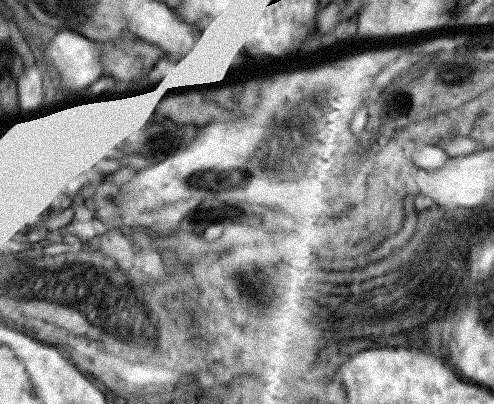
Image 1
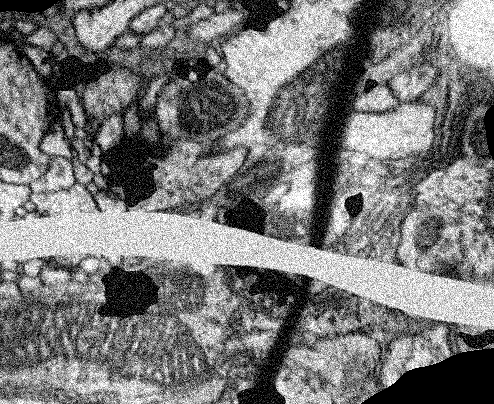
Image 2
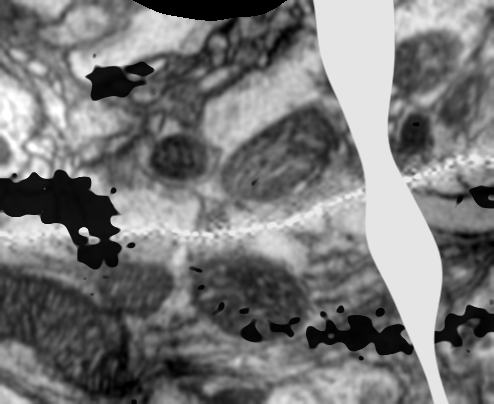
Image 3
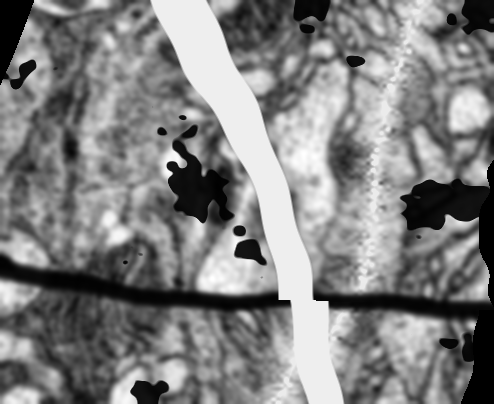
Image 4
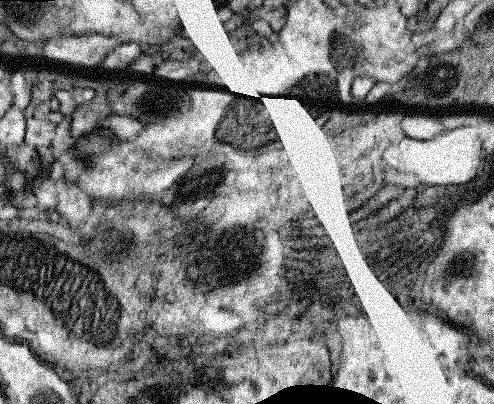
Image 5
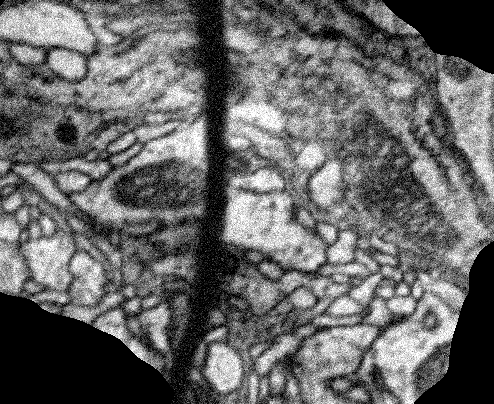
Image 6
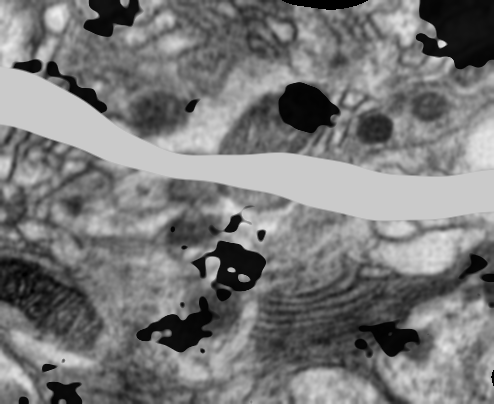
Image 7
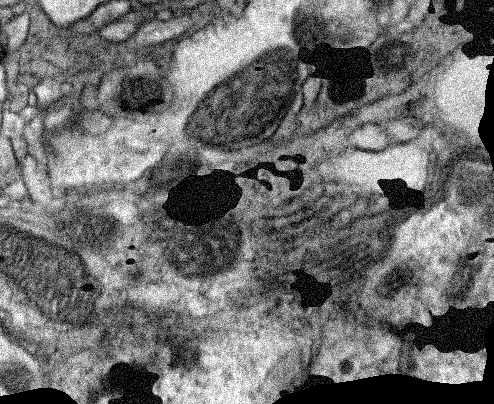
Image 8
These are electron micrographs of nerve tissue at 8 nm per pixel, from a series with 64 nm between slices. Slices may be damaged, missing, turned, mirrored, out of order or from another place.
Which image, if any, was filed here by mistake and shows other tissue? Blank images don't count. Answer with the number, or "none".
none

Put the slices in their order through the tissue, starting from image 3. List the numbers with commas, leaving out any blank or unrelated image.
3, 2, 8, 5, 7, 1, 6, 4

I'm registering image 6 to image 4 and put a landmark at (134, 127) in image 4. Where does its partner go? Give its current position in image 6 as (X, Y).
(321, 93)

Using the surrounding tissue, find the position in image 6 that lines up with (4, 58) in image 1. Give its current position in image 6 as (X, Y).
(271, 403)

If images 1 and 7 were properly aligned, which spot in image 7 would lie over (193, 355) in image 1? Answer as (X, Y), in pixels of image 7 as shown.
(124, 356)

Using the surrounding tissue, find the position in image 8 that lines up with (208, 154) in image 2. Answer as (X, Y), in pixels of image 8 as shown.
(140, 135)

